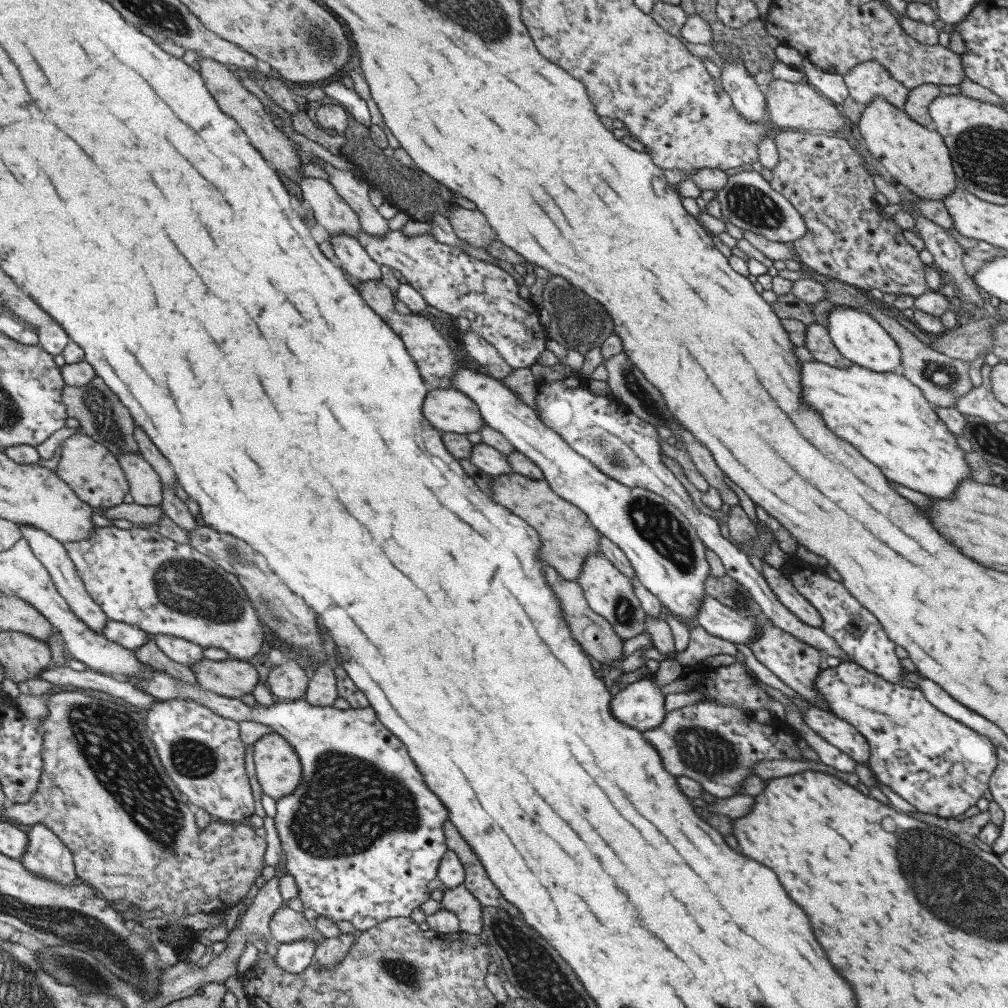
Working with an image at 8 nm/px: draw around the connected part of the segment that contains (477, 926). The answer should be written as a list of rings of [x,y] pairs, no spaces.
[[[463,883],[444,889],[440,904],[443,910],[452,912],[458,918],[459,932],[483,938],[480,915],[482,907]]]

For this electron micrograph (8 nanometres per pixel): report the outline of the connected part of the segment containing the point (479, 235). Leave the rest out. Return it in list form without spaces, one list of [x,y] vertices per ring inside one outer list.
[[[457,205],[445,213],[457,238],[464,240],[475,248],[486,248],[496,240],[487,219],[477,210],[468,210]]]

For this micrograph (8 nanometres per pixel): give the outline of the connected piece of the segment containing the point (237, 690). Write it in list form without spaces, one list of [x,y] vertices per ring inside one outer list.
[[[201,657],[190,669],[203,690],[227,698],[251,693],[258,681],[257,670],[250,663],[233,658],[214,661]]]

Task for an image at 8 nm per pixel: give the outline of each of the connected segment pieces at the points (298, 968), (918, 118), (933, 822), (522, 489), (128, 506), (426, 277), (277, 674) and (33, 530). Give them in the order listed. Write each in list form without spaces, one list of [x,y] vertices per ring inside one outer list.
[[[301,940],[301,942],[289,942],[289,944],[276,945],[274,954],[275,964],[285,972],[295,974],[301,972],[311,963],[311,957],[316,946],[309,940]]]
[[[920,84],[908,91],[906,101],[902,106],[903,112],[917,124],[932,127],[928,104],[940,94],[938,85]]]
[[[985,810],[979,812],[979,814],[975,814],[973,817],[966,817],[961,822],[956,822],[953,818],[941,820],[935,815],[927,815],[919,812],[909,813],[909,816],[915,818],[915,820],[922,821],[925,824],[929,824],[932,827],[941,827],[952,835],[958,835],[960,837],[965,837],[966,839],[971,836],[976,836],[977,833],[981,831],[981,828],[984,828],[985,825],[989,823],[989,814],[987,814],[987,811]]]
[[[517,473],[499,475],[489,484],[490,497],[509,512],[524,520],[539,537],[538,557],[552,566],[565,580],[575,581],[582,567],[583,559],[591,553],[602,556],[598,547],[599,532],[593,528],[587,517],[574,504],[557,496],[545,479],[530,479]]]
[[[131,501],[118,504],[106,511],[101,510],[100,507],[94,507],[94,512],[106,516],[108,519],[128,520],[136,526],[156,527],[159,518],[164,514],[161,504],[157,506],[141,506]]]
[[[398,229],[388,230],[383,236],[371,236],[359,231],[356,239],[373,262],[389,269],[399,270],[406,283],[423,297],[428,306],[433,306],[445,314],[451,314],[453,319],[466,318],[469,321],[470,330],[485,339],[487,344],[491,344],[499,357],[511,368],[530,367],[536,362],[539,354],[545,350],[548,336],[546,328],[539,324],[538,308],[532,305],[529,300],[519,297],[517,294],[518,284],[515,283],[511,275],[497,265],[472,258],[463,253],[459,247],[439,243],[427,234],[406,237]]]
[[[284,660],[271,667],[265,682],[277,701],[294,701],[304,696],[309,677],[294,661]]]
[[[23,525],[22,535],[30,542],[33,552],[42,560],[47,570],[51,573],[58,591],[65,601],[77,613],[83,622],[86,622],[93,630],[102,633],[105,631],[108,623],[107,613],[95,602],[91,594],[86,590],[86,584],[79,574],[78,568],[74,560],[70,557],[70,553],[58,538],[50,535],[46,530],[31,526]]]

